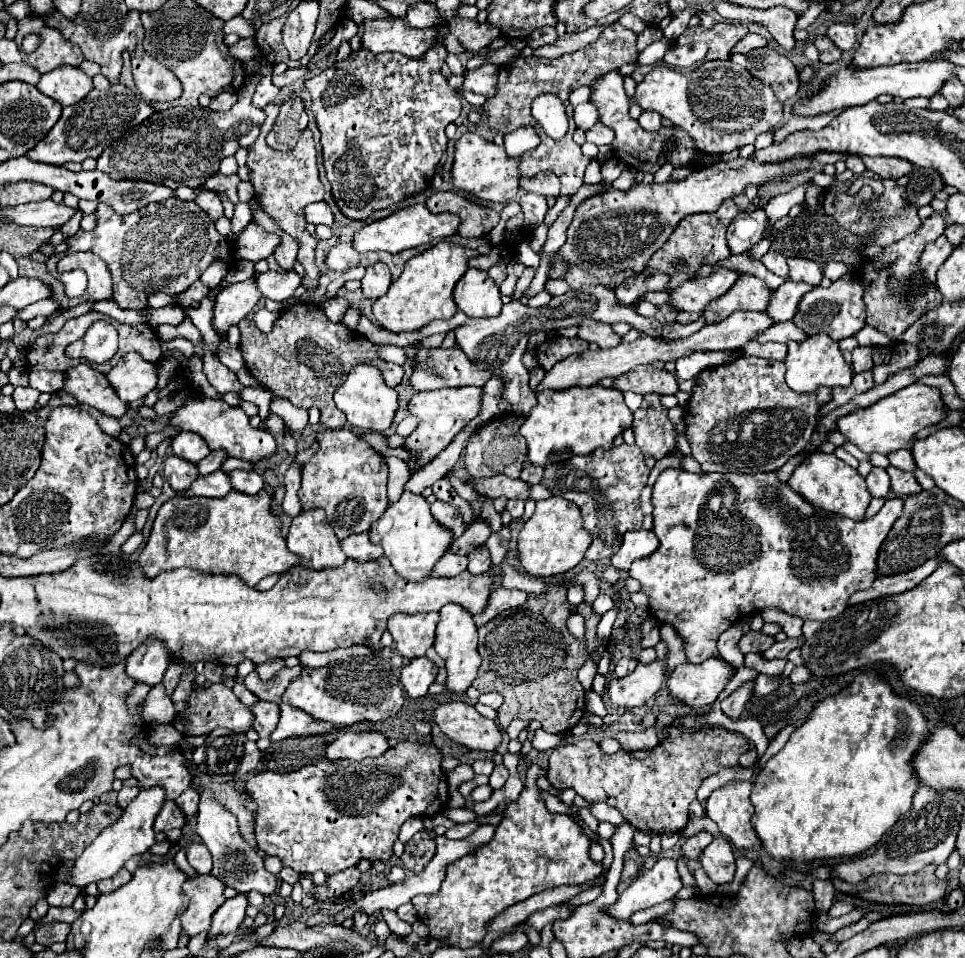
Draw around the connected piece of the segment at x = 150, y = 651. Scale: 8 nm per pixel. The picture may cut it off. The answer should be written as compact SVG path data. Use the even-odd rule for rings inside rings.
M143 642L129 658L125 664L125 672L129 678L135 682L143 684L159 684L163 674L165 674L167 658L161 642Z

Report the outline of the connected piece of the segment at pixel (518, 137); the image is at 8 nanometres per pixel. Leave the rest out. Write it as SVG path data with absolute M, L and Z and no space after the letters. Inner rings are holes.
M529 128L515 130L513 134L507 134L507 136L505 136L505 150L507 150L507 156L509 156L509 158L517 158L517 156L523 154L523 150L535 148L537 142L539 142L539 140L537 140L535 130L529 130Z

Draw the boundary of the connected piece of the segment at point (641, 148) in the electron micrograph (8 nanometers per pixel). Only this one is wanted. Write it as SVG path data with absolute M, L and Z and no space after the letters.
M611 70L605 76L599 76L597 82L593 82L589 88L591 88L591 104L595 104L597 110L599 110L599 122L615 132L613 154L619 160L623 160L631 168L643 170L643 172L657 172L661 162L665 162L665 160L671 160L673 166L675 166L675 162L677 164L685 162L685 158L681 158L679 154L673 154L669 158L663 156L663 142L665 142L667 130L661 130L661 134L649 134L647 130L643 130L639 126L637 120L633 120L629 116L629 98L623 90L623 76L617 70Z

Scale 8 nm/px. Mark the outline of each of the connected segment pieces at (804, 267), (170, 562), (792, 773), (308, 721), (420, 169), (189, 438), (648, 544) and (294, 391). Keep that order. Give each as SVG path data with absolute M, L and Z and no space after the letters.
M789 258L787 264L791 268L791 280L805 282L805 284L811 284L811 286L819 286L823 274L821 274L821 268L813 260Z
M237 490L225 498L175 496L159 508L137 562L149 578L165 570L193 568L207 574L237 574L249 586L255 586L269 574L297 566L297 556L287 550L279 528L281 522L271 514L271 496L265 490L255 496Z
M859 674L853 684L849 688L845 688L843 692L825 698L823 702L817 704L817 708L811 712L811 716L791 734L791 738L787 740L787 744L783 746L783 750L779 750L761 770L761 774L757 776L755 784L753 784L753 792L751 792L751 802L753 802L753 830L757 832L763 848L779 862L791 860L795 864L799 862L813 862L813 860L829 860L829 858L851 858L851 856L859 856L863 852L867 852L869 848L873 848L881 836L899 820L899 816L903 816L905 812L911 810L911 800L913 794L919 788L917 776L913 774L913 768L909 766L909 762L913 760L913 754L917 752L917 746L927 738L929 728L927 728L927 720L923 716L923 712L919 710L917 704L909 702L907 698L901 698L897 694L893 694L893 690L889 688L889 684L879 678L877 674Z
M281 704L281 718L277 728L271 734L271 742L279 742L289 736L303 736L303 734L323 734L337 730L341 726L329 726L329 722L317 722L315 718L309 718L303 710L297 710L293 706Z
M435 44L421 60L411 60L397 52L369 54L359 50L347 60L333 64L319 76L305 82L313 96L313 114L321 132L323 166L331 182L331 192L347 218L363 220L375 210L389 208L425 188L429 188L435 166L447 150L445 126L459 118L461 96L459 90L451 88L441 74L445 62L445 46Z
M179 432L171 440L171 448L173 448L174 455L181 456L189 462L199 462L211 452L199 434L189 434L189 432Z
M647 530L627 532L623 536L623 544L621 544L619 552L611 556L611 566L615 566L621 572L627 572L633 560L653 554L657 550L657 546L659 546L659 540L653 532L647 532Z
M297 302L285 308L275 320L271 334L261 334L251 318L245 318L239 324L239 330L239 348L251 376L257 378L261 386L273 394L273 398L285 398L293 406L301 408L317 406L321 410L321 426L329 430L345 426L345 414L333 408L333 392L345 382L353 366L377 366L389 386L397 386L403 378L399 366L379 358L375 346L363 334L351 332L343 324L329 322L323 310L313 302Z

